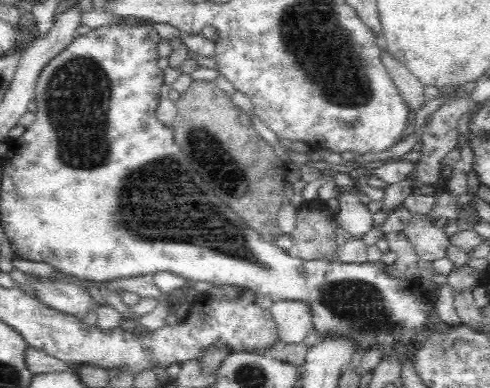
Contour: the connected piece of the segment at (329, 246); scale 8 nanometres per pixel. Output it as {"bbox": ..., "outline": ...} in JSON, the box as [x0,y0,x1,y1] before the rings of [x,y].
{"bbox":[290,202,339,261],"outline":[[[312,202],[311,209],[301,209],[297,213],[296,225],[290,233],[291,251],[307,261],[332,261],[338,248],[335,231],[339,228],[334,207]]]}

